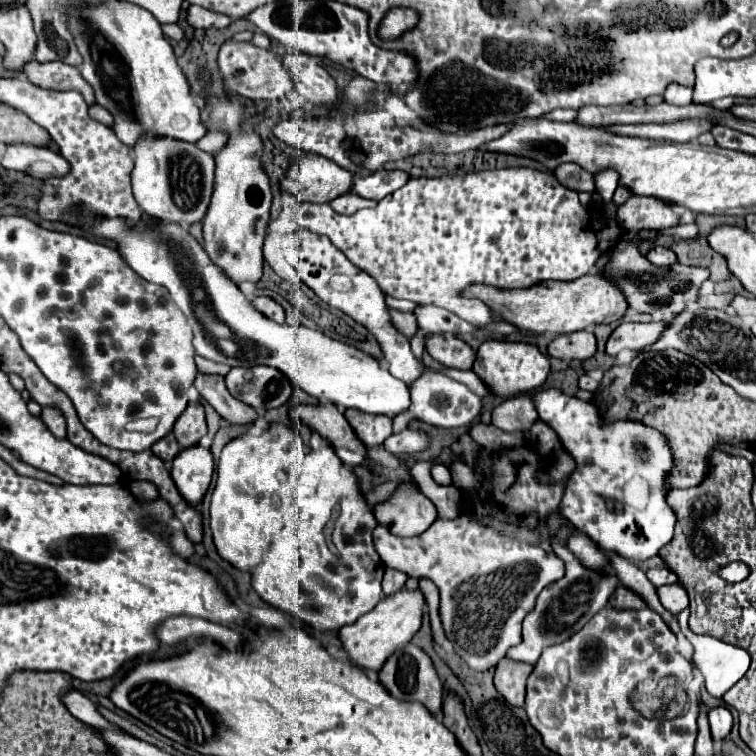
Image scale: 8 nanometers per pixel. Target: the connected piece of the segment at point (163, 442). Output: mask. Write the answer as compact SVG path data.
M170 431L166 437L158 439L158 441L152 445L152 453L158 455L160 459L164 459L166 463L170 463L180 449L182 449L182 447L178 445L178 441L176 441L176 437L174 437L172 431Z

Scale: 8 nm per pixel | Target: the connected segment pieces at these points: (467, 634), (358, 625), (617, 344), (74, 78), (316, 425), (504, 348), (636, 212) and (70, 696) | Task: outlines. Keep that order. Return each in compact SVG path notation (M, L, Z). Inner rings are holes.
M456 517L452 521L448 519L436 519L430 529L426 529L422 535L412 539L396 537L388 531L388 527L378 525L374 531L374 543L376 551L382 557L386 567L400 569L412 577L428 577L432 579L440 589L440 619L444 625L446 637L454 643L454 651L466 661L468 667L476 671L488 671L498 665L502 657L506 657L506 651L512 645L520 643L520 631L522 621L526 619L526 613L534 609L538 593L550 585L552 581L560 579L564 575L564 563L554 555L546 553L540 547L526 545L524 541L514 541L510 537L500 537L486 525L464 517Z
M402 587L398 593L392 593L390 597L384 597L374 611L362 615L354 625L346 625L340 629L340 639L344 643L344 649L350 653L350 657L360 665L378 671L384 661L404 643L408 643L422 627L426 597L422 589L408 589Z
M650 321L650 323L620 323L608 343L606 343L606 351L610 355L618 355L622 349L634 349L634 351L642 351L650 345L654 345L654 341L658 341L658 337L662 337L662 329L666 329L670 321Z
M30 61L30 65L26 65L26 69L24 69L24 75L28 81L32 81L34 85L38 85L42 89L54 89L54 91L74 89L74 91L82 93L82 97L86 99L88 105L94 103L94 91L84 81L84 77L80 75L80 71L76 67L70 67L60 61L50 61L50 63Z
M320 403L316 405L296 405L292 415L300 421L310 425L318 435L326 437L334 447L336 453L346 465L362 465L368 459L368 449L358 441L358 435L354 429L350 429L350 423L346 417L336 409L332 403Z
M484 341L478 347L478 357L472 367L472 371L494 391L494 395L500 397L512 397L518 391L534 391L538 389L550 371L548 355L544 355L536 345L532 343L512 343L512 341Z
M630 197L618 207L618 223L624 227L624 237L634 237L640 229L670 229L680 223L680 215L674 213L674 205L658 201L658 197Z
M70 691L70 693L66 693L64 697L62 697L62 701L64 701L64 705L68 707L68 711L76 717L76 719L80 719L80 721L84 721L84 723L88 723L88 725L92 725L92 727L98 727L98 729L114 729L114 731L118 731L118 733L126 733L124 729L120 729L118 725L114 725L114 723L110 723L108 719L104 719L102 715L100 715L100 711L98 711L98 707L86 697L86 695L82 695L80 691Z

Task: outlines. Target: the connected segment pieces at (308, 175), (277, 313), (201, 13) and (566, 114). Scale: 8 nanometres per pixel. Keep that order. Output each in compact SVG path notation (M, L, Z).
M304 153L290 167L282 181L282 189L292 193L298 201L330 203L348 193L354 183L354 173L334 165L334 161Z
M266 295L254 297L252 303L254 303L254 307L256 307L258 311L262 311L262 313L268 315L268 317L272 317L274 321L278 321L278 323L284 323L284 321L286 321L286 313L284 313L282 305L278 305L272 297L266 297Z
M190 5L186 19L188 19L188 23L190 23L194 29L208 29L208 27L224 29L224 27L228 27L230 21L232 21L228 15L208 11L208 9L198 7L198 5Z
M554 109L550 113L544 113L538 119L548 119L548 121L572 121L576 119L576 111L574 109Z

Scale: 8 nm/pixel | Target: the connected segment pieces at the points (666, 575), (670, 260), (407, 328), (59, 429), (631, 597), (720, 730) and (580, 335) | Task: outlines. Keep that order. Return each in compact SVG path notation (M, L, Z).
M650 569L648 573L648 579L650 579L650 583L654 585L654 587L660 587L660 585L668 585L668 583L676 583L678 581L678 577L670 571L670 569Z
M654 247L648 255L646 255L654 265L658 267L666 267L666 265L674 265L678 259L676 259L676 253L672 249L666 249L666 247Z
M392 311L392 321L394 325L398 327L398 331L402 331L406 337L412 337L416 333L416 317L414 315L406 315L406 313L398 313L398 311Z
M52 407L42 409L40 419L46 423L46 427L52 431L56 439L66 439L66 421L58 409L52 409Z
M620 585L614 595L610 597L610 603L612 607L618 607L618 609L642 609L646 607L646 601L642 601L642 597L638 597L632 589L626 589L624 585Z
M726 707L710 709L708 721L710 721L710 731L714 741L722 741L732 729L732 713Z
M576 331L570 335L558 335L550 345L548 345L548 355L564 361L572 359L590 359L596 353L596 337L594 333L588 331Z

